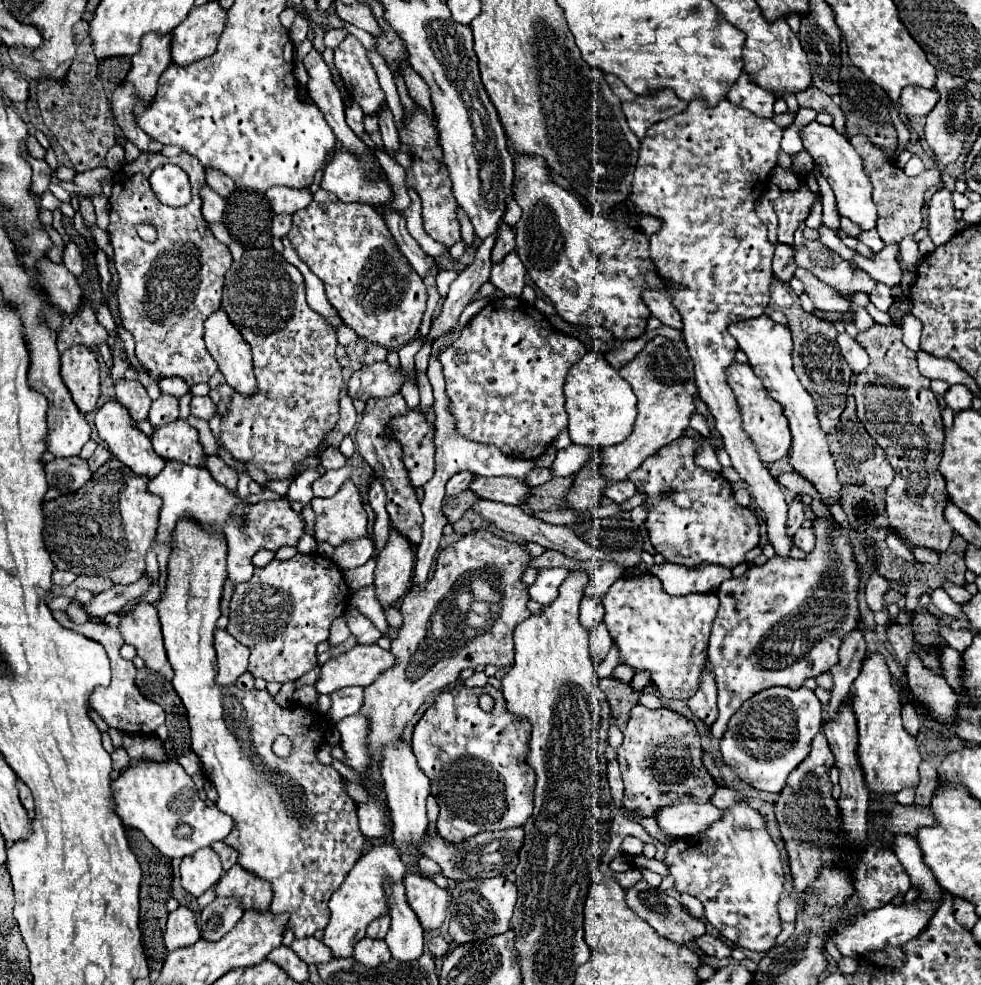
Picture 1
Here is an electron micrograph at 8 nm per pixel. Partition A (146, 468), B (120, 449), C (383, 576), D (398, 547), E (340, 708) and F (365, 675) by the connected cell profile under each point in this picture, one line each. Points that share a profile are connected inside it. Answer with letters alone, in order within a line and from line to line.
A B
C D
E
F

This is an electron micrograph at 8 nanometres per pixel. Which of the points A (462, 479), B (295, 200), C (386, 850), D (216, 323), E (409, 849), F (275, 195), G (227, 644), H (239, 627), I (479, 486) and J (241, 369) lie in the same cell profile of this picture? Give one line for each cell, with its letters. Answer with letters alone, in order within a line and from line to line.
A
B F
C
D J
E
G
H
I

